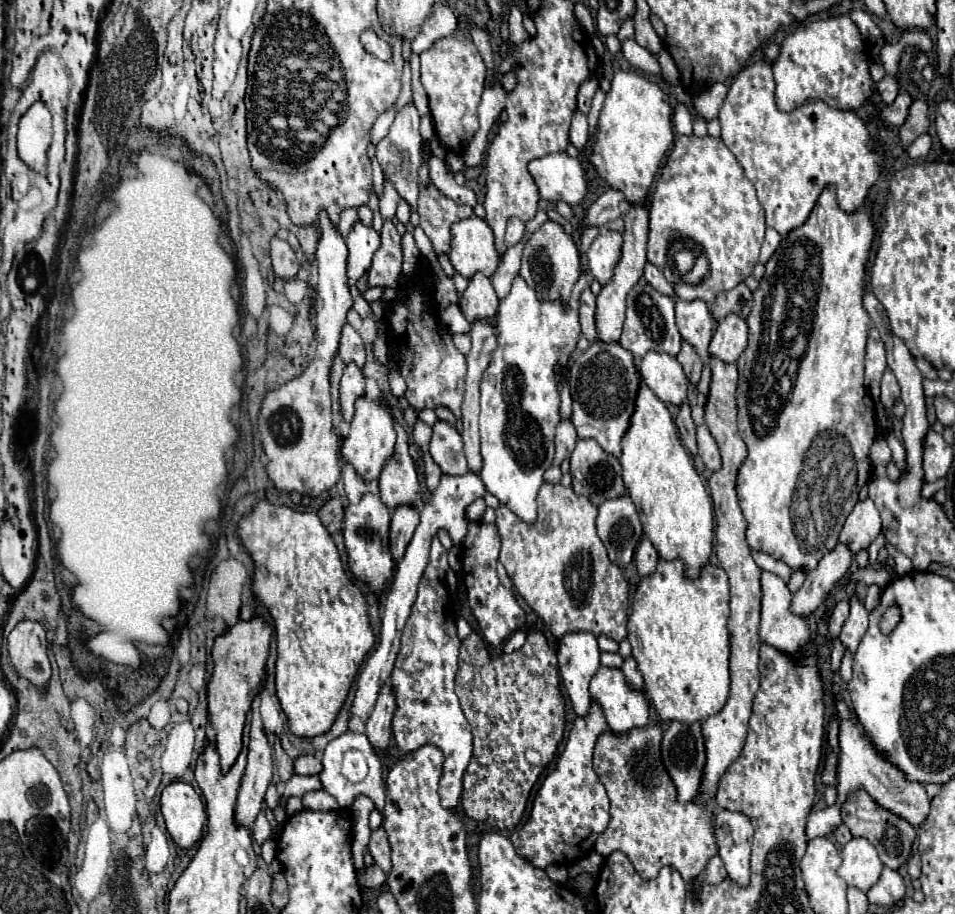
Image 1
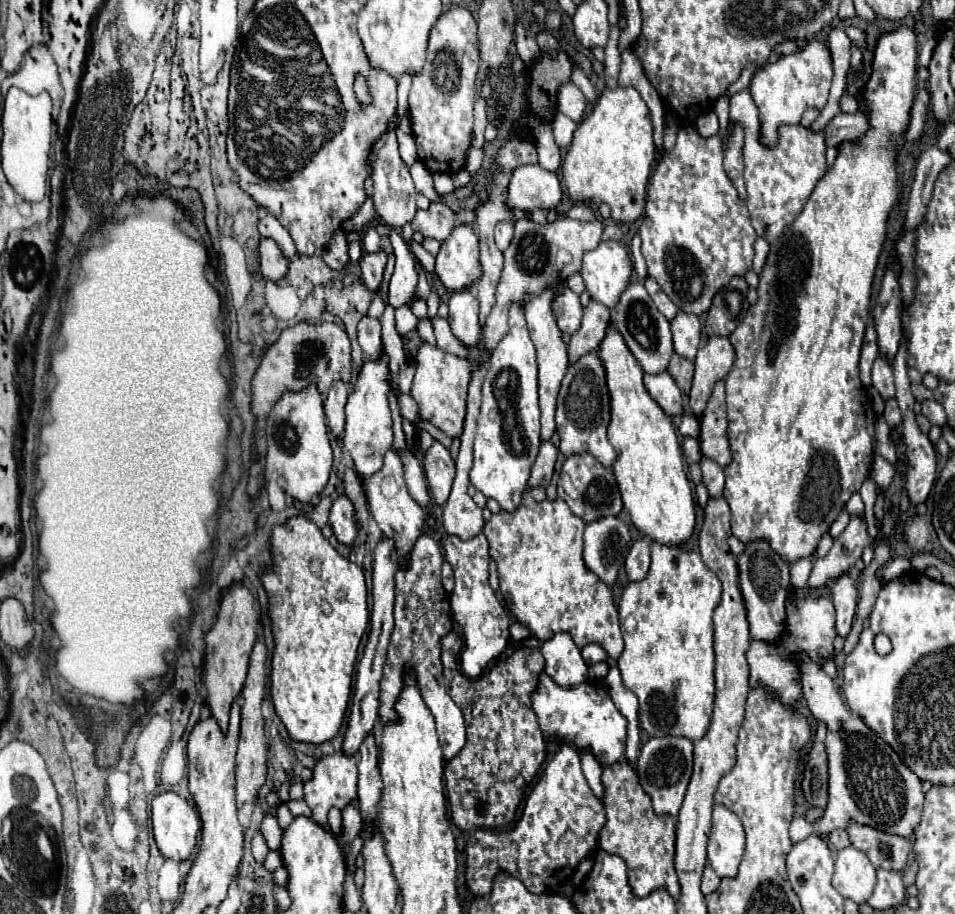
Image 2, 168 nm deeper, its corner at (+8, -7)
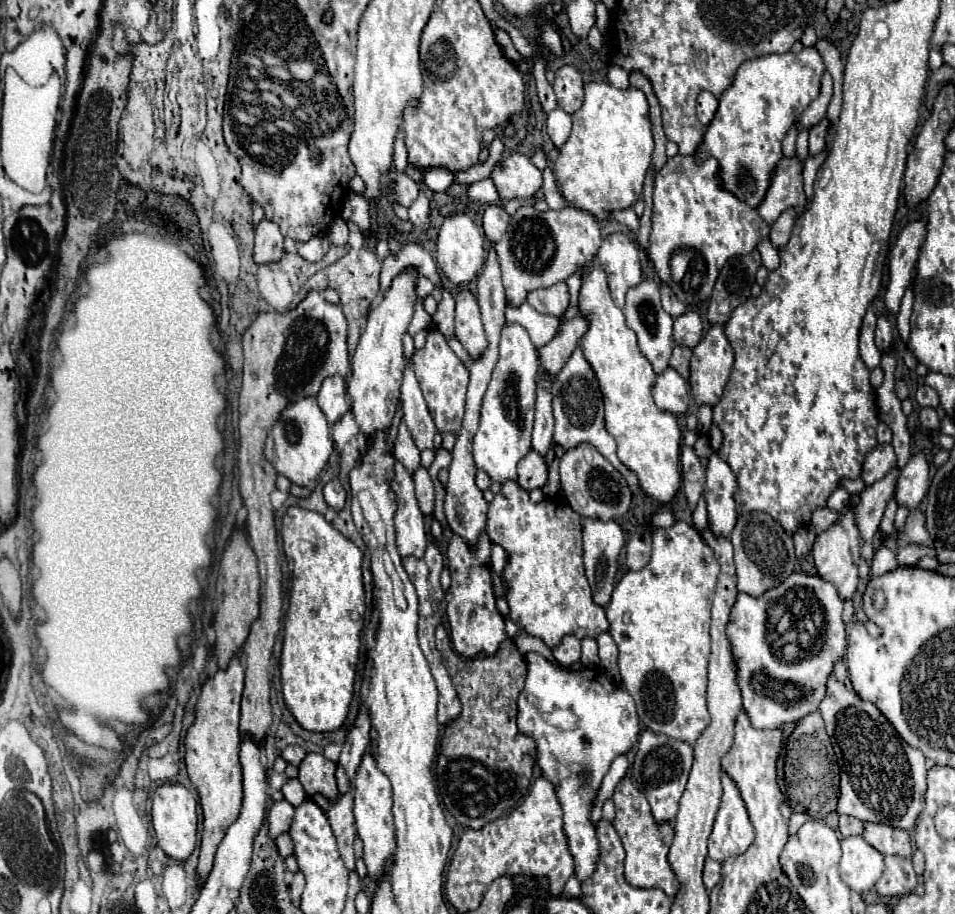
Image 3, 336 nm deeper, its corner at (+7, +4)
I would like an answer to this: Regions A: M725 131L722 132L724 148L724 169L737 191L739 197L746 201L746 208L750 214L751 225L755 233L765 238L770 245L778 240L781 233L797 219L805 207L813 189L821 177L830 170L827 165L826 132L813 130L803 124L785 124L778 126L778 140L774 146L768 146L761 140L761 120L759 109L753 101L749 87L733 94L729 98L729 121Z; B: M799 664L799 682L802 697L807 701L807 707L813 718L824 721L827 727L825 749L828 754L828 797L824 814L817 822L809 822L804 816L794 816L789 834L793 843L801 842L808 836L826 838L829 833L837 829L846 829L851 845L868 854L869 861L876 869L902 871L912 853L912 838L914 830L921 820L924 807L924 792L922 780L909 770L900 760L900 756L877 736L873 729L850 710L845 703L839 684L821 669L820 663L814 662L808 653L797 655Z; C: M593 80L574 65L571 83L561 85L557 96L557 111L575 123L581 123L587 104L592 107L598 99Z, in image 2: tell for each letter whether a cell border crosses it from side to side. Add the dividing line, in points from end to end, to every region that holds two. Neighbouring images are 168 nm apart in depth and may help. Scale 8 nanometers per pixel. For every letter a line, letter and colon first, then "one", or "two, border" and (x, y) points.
A: two, border (725, 145), (728, 136), (737, 126), (742, 129), (741, 174), (745, 186), (745, 199)
B: two, border (846, 828), (847, 822), (853, 818), (859, 823), (911, 838)
C: two, border (571, 83), (584, 95), (588, 103)

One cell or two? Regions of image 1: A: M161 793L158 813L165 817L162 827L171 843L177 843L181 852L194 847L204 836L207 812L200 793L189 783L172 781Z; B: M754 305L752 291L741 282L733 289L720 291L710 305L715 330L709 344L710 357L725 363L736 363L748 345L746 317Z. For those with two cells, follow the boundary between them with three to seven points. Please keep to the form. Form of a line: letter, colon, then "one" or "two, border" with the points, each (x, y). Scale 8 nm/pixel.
A: one
B: two, border (745, 319), (732, 313), (716, 323)

